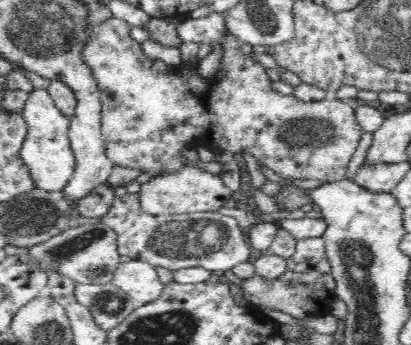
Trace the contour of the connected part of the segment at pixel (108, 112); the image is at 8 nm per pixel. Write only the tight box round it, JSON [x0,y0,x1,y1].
[81,17,364,183]

